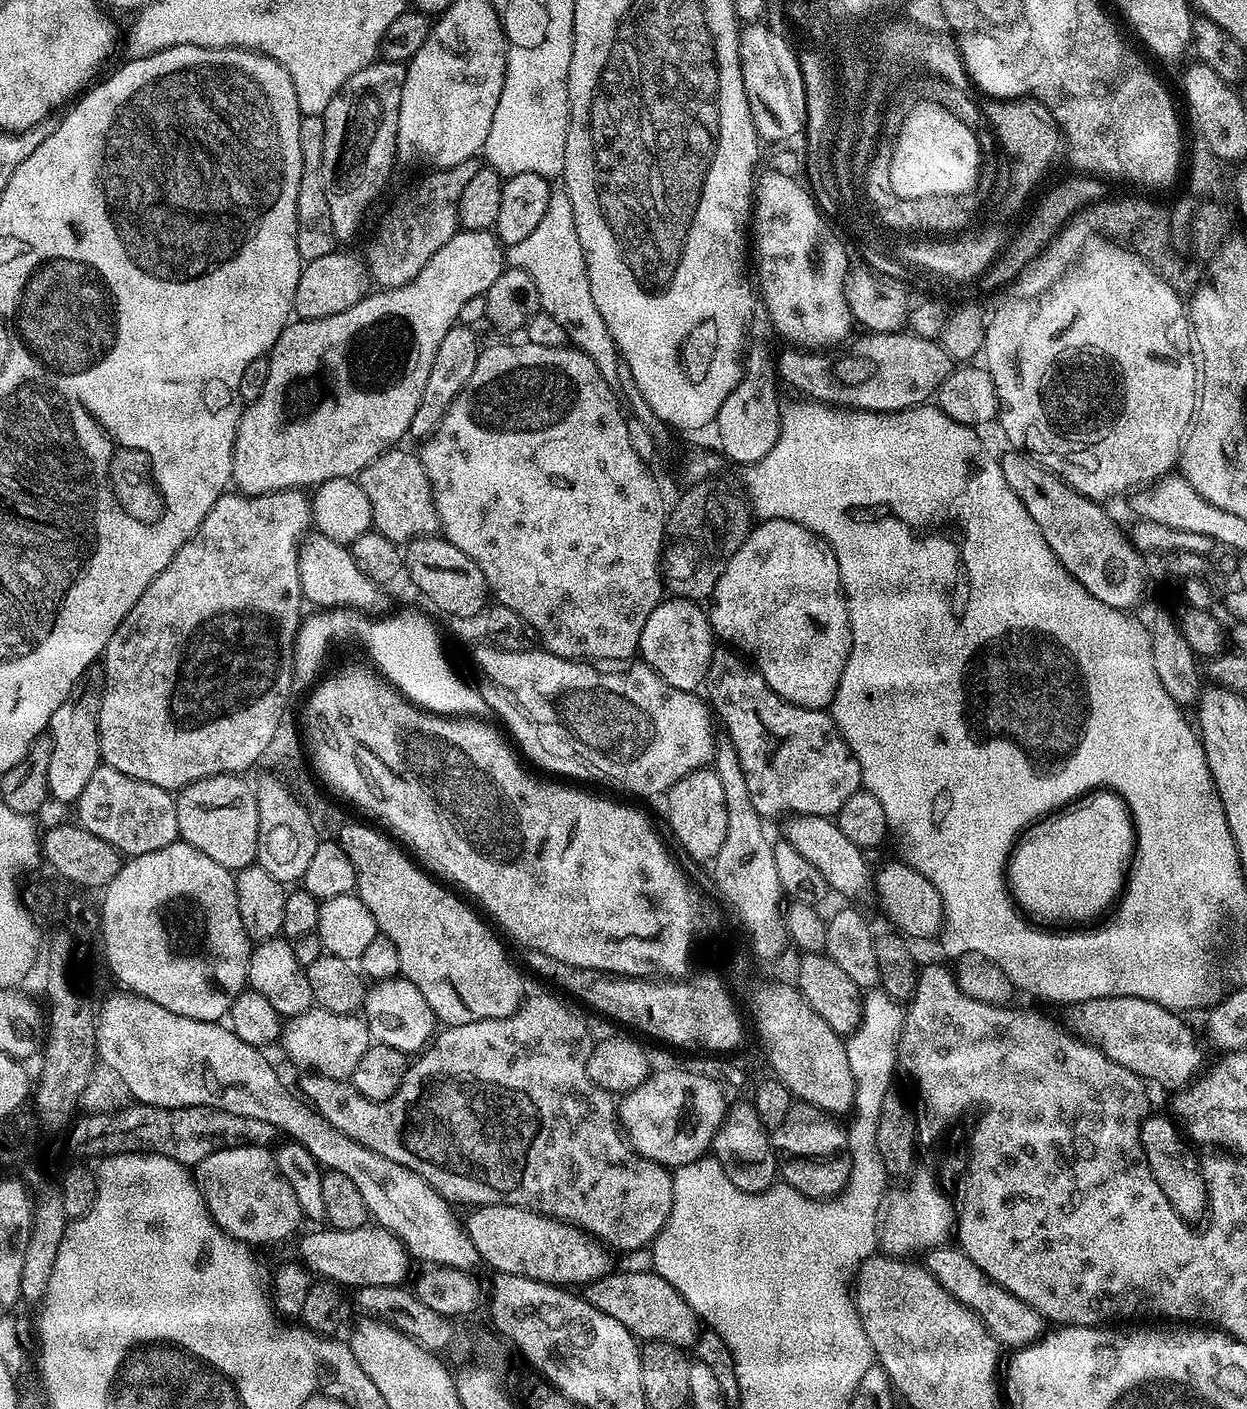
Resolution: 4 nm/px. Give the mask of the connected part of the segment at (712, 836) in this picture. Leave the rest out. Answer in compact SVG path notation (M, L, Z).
M705 766L696 772L682 777L666 793L668 799L668 824L676 835L678 843L692 860L711 862L716 859L718 850L722 850L722 842L726 839L726 798L722 794L722 782L718 782L718 774L711 767Z

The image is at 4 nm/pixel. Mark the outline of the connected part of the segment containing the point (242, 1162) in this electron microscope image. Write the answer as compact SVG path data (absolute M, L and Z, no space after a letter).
M238 1146L230 1150L218 1150L198 1165L198 1183L204 1193L208 1212L215 1218L216 1225L249 1246L276 1244L279 1240L286 1239L302 1221L298 1198L294 1198L290 1182L286 1182L280 1167L276 1165L275 1155L268 1148Z

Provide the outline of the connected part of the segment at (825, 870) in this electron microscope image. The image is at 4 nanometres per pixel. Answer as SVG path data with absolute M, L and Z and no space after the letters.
M792 814L784 822L782 839L790 842L790 846L794 846L798 854L802 854L802 858L807 858L813 863L814 867L822 873L822 878L826 878L829 889L833 893L841 892L844 896L856 896L863 890L867 880L869 883L870 868L868 872L868 864L864 861L865 853L858 846L854 846L854 842L850 842L850 838L842 834L842 830L838 830L835 819L827 816Z

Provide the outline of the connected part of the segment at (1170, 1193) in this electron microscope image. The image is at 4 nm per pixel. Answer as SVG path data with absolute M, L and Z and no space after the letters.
M1168 1114L1146 1115L1141 1126L1141 1144L1154 1181L1158 1182L1162 1194L1166 1194L1166 1202L1170 1202L1170 1206L1182 1219L1189 1222L1197 1222L1196 1220L1200 1219L1203 1221L1210 1208L1208 1183L1204 1181L1201 1157L1198 1158L1192 1153L1193 1145L1186 1139L1177 1121Z

